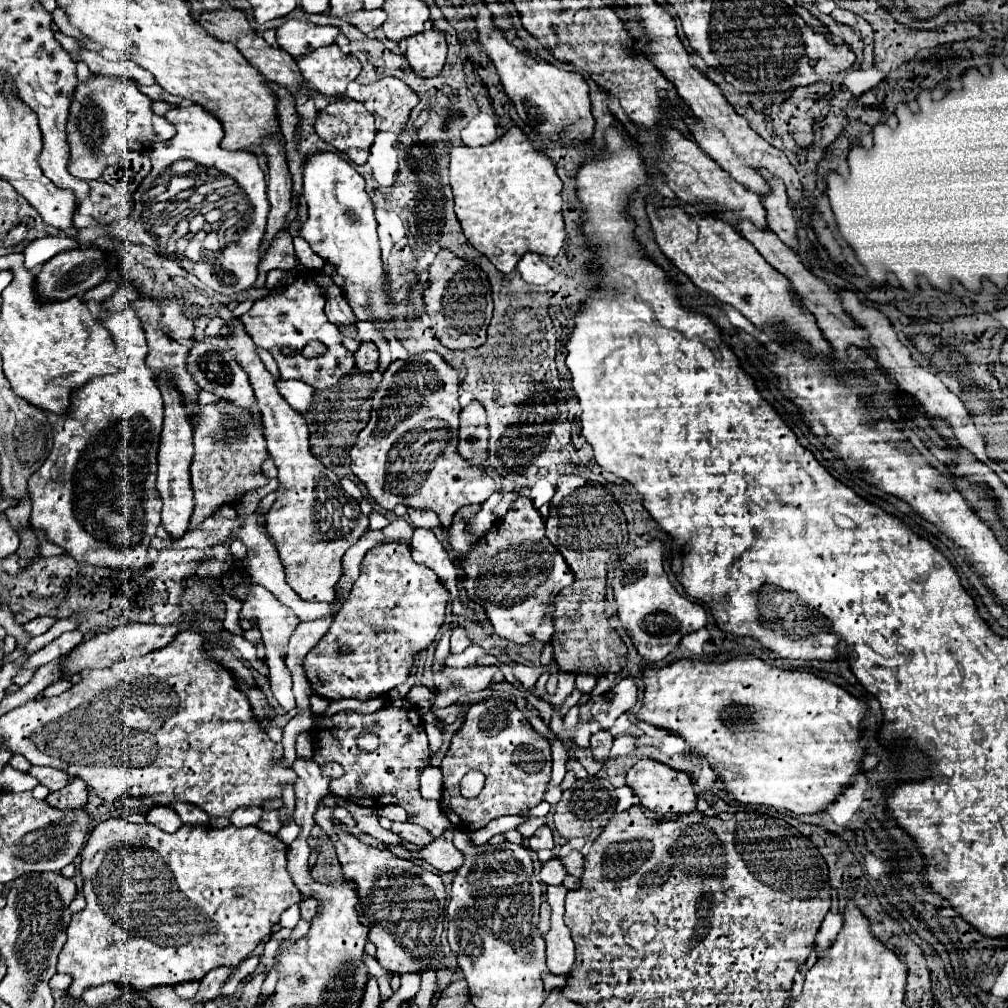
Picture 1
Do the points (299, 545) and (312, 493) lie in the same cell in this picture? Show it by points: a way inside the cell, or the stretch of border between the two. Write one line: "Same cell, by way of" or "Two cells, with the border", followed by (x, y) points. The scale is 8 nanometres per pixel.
Same cell, by way of (294, 518)

